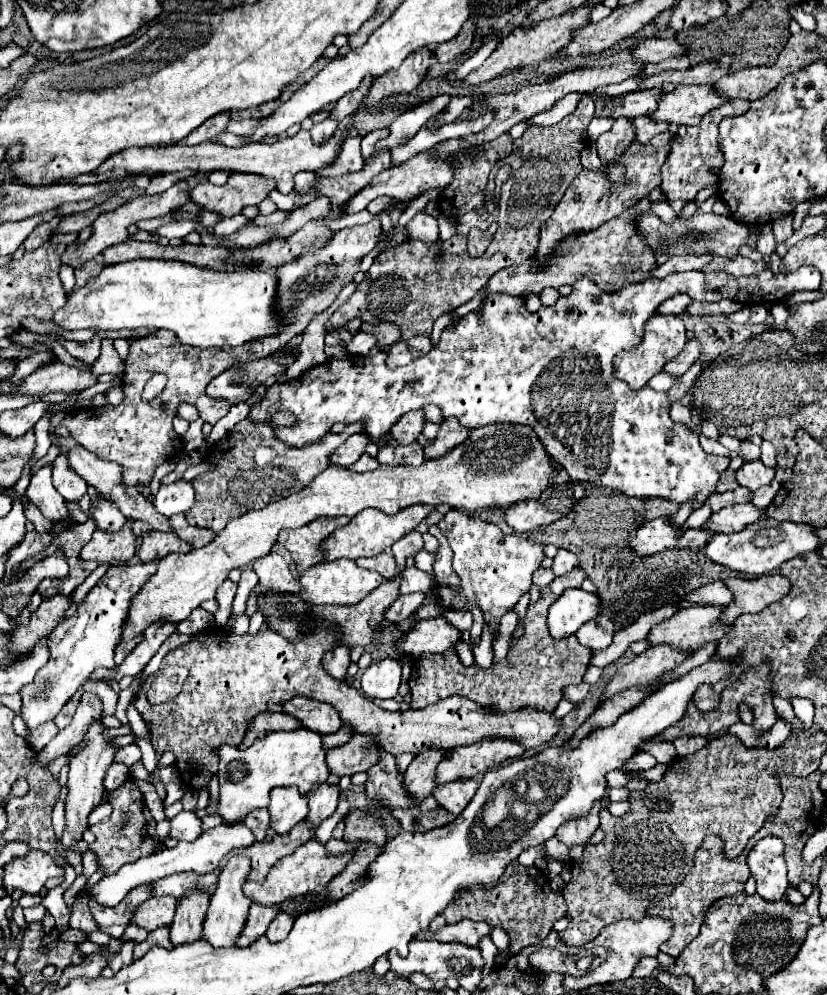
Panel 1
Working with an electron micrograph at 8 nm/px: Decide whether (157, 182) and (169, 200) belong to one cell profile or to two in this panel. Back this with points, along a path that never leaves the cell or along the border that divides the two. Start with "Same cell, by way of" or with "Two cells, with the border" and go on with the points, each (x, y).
Two cells, with the border (142, 192), (145, 195), (158, 195), (158, 193), (168, 191), (176, 181), (188, 179)

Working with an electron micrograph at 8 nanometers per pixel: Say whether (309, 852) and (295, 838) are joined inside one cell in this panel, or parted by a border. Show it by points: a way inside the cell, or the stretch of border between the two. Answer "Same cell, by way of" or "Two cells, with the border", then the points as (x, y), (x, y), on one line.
Two cells, with the border (247, 880), (264, 882), (270, 869), (280, 859), (291, 855), (298, 847), (314, 838)

